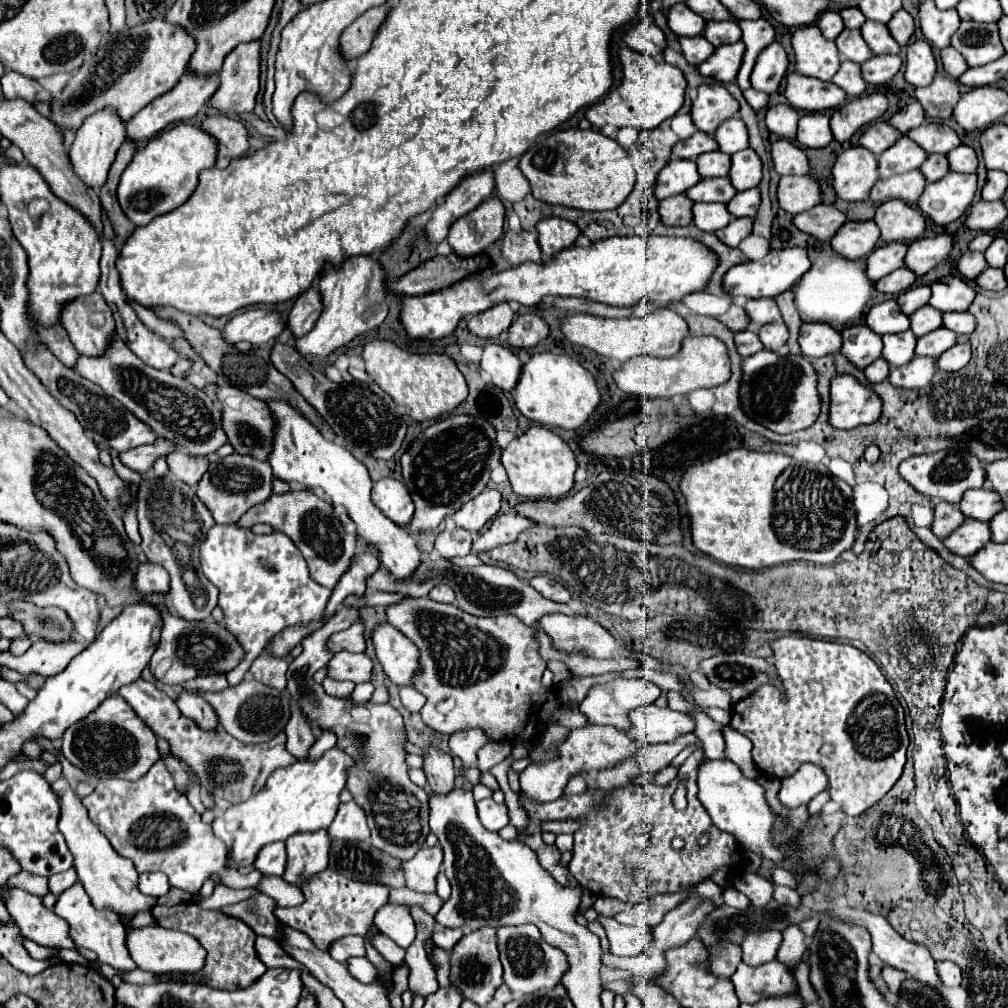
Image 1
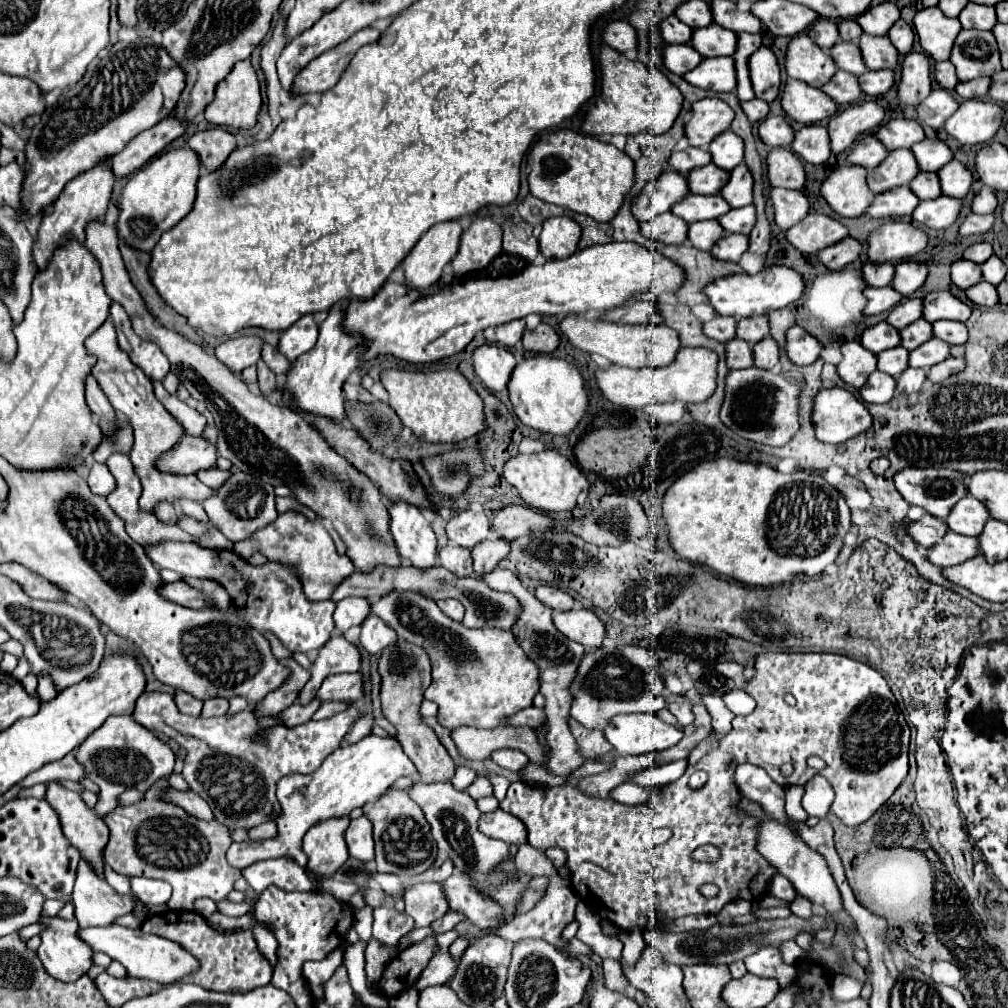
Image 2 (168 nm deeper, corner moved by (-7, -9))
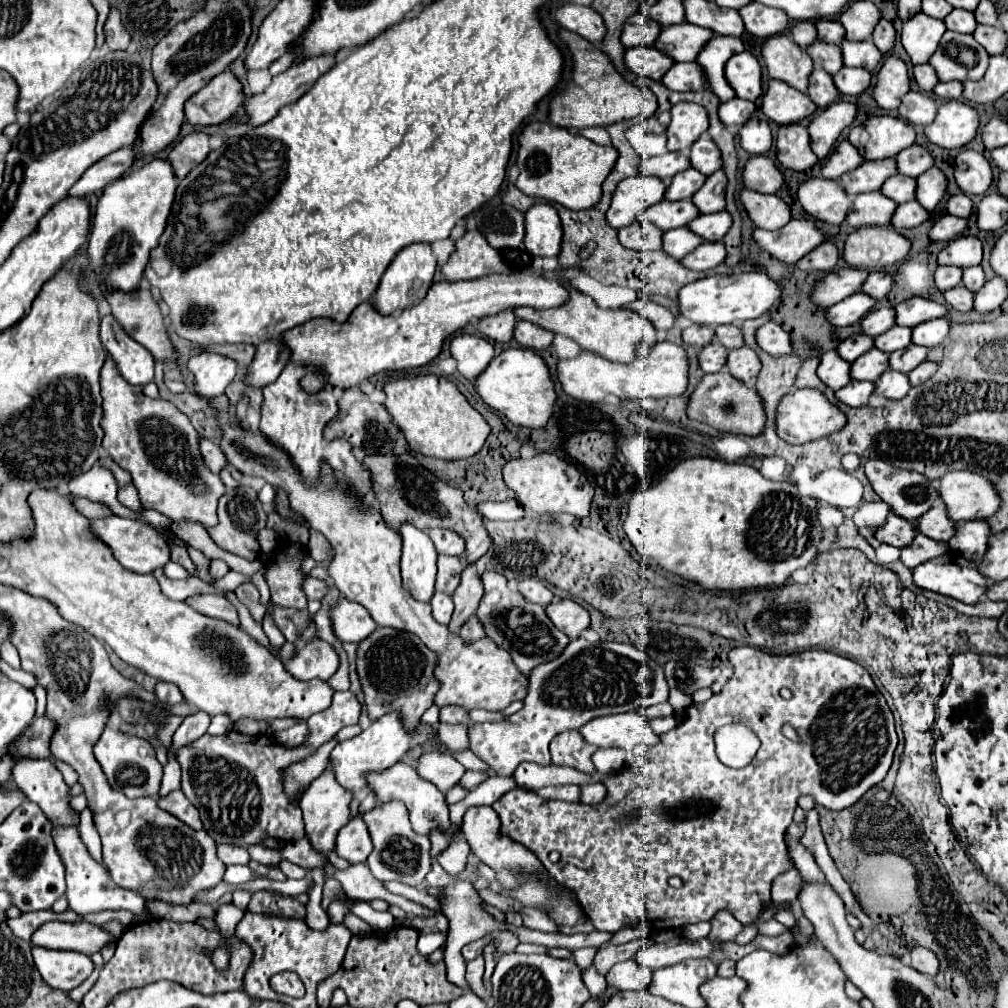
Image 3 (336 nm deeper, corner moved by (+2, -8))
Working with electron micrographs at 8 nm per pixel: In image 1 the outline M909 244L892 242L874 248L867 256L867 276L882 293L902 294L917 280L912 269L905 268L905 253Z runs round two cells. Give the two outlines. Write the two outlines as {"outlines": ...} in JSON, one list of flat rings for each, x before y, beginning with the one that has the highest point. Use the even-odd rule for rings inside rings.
{"outlines":[[[892,242,882,244,874,248,874,251,867,256,867,276,873,282,879,281,888,273,905,266,905,253,909,244,904,242]],[[905,266,888,273,882,279,875,282,876,289,882,293,902,294,907,291,913,283,917,280,916,273,912,272,912,269,907,269]]]}

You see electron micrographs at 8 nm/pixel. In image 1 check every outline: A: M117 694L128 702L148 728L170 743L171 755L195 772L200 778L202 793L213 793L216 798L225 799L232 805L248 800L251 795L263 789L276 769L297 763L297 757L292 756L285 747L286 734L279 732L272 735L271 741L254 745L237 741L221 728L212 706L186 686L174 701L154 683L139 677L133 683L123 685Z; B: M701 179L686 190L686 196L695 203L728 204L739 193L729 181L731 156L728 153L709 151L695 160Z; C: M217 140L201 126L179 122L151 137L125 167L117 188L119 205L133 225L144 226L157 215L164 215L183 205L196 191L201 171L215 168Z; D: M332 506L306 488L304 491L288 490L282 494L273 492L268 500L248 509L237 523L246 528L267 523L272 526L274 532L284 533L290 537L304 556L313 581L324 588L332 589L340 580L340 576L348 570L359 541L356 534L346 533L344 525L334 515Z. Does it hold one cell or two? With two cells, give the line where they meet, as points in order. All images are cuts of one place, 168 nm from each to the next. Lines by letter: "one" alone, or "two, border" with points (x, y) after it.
A: two, border (175, 701), (179, 710), (189, 717), (200, 729), (212, 731), (220, 728)
B: two, border (728, 176), (704, 176), (701, 178)
C: one
D: one

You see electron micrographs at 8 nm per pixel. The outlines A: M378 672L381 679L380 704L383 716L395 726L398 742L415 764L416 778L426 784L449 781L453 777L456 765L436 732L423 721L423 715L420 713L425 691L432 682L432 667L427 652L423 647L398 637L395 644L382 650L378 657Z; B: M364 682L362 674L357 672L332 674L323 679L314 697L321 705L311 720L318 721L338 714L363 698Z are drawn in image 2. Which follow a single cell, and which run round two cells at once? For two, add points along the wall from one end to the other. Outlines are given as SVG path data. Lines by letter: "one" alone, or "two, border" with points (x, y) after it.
A: one
B: two, border (321, 703), (325, 700), (341, 700), (349, 703)

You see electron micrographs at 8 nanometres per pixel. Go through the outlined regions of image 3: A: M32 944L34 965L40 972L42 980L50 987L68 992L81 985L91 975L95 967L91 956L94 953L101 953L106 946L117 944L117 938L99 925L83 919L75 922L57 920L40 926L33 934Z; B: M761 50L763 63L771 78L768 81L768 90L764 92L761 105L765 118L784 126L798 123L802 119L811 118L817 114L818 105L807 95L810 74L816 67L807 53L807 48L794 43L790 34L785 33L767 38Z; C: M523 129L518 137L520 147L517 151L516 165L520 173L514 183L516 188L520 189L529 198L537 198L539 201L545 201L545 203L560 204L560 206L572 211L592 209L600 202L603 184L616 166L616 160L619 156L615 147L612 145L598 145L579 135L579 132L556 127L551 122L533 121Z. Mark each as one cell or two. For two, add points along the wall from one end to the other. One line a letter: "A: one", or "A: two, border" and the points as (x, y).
A: two, border (34, 945), (77, 950), (90, 956)
B: two, border (771, 79), (775, 78), (784, 81), (806, 94)
C: one

